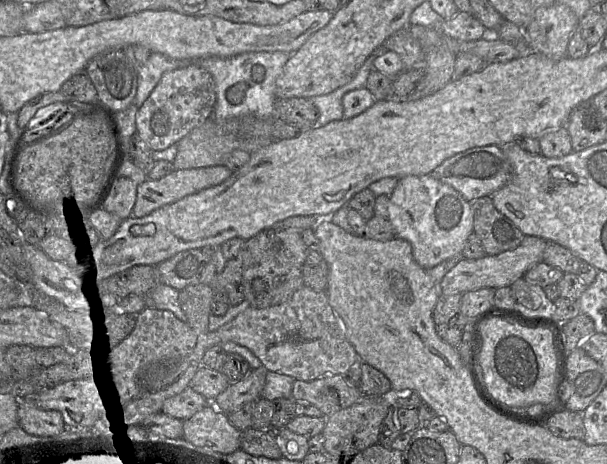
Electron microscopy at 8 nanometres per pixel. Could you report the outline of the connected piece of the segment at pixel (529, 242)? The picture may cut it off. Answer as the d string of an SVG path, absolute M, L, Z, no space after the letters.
M525 236L522 243L513 250L498 255L485 255L479 259L465 259L462 257L438 284L440 294L463 294L483 288L510 287L515 281L524 277L531 267L543 261L546 243L547 241L541 237Z

